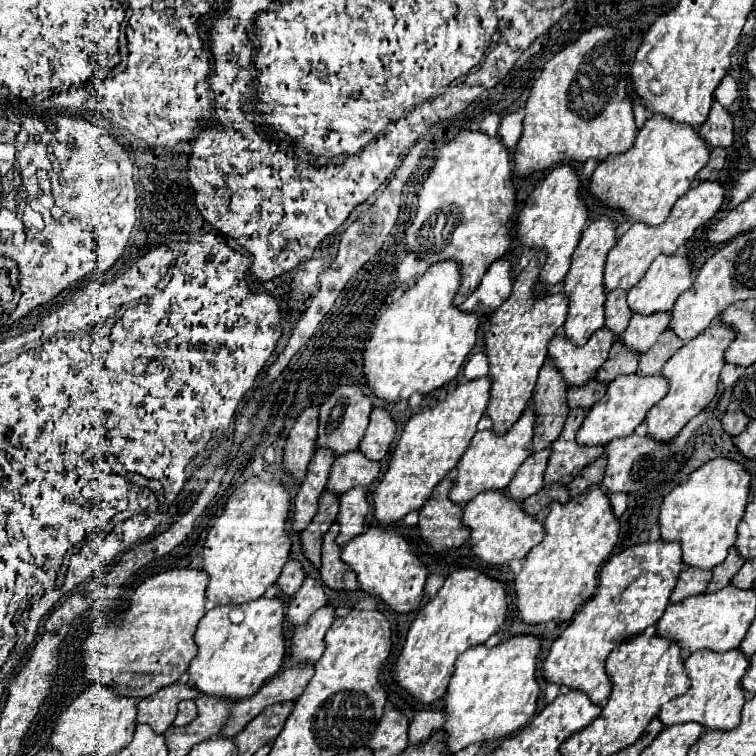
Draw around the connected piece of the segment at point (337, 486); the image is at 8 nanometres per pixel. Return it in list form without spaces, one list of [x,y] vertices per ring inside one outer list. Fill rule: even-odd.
[[[351,451],[335,457],[325,491],[343,495],[353,487],[365,487],[379,475],[379,463],[369,461],[361,451]]]

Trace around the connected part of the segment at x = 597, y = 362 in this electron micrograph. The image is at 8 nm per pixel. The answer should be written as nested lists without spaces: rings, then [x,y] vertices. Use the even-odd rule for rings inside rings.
[[[605,327],[595,331],[583,347],[575,347],[565,337],[555,335],[549,343],[547,357],[553,361],[553,367],[561,371],[569,387],[581,387],[605,363],[613,341],[613,333],[609,333]]]

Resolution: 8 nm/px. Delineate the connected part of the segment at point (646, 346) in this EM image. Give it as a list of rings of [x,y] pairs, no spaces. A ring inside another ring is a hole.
[[[655,313],[649,317],[633,315],[629,321],[629,327],[621,337],[621,343],[627,349],[637,351],[641,355],[651,349],[651,345],[667,329],[667,325],[669,325],[669,313]]]

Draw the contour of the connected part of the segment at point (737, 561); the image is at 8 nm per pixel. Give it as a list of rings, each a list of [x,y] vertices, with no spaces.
[[[731,547],[729,553],[727,553],[727,559],[713,569],[713,577],[711,577],[705,593],[715,593],[715,591],[721,591],[723,587],[727,587],[729,581],[733,579],[733,575],[741,569],[743,563],[745,563],[745,561],[741,561],[739,553]]]

